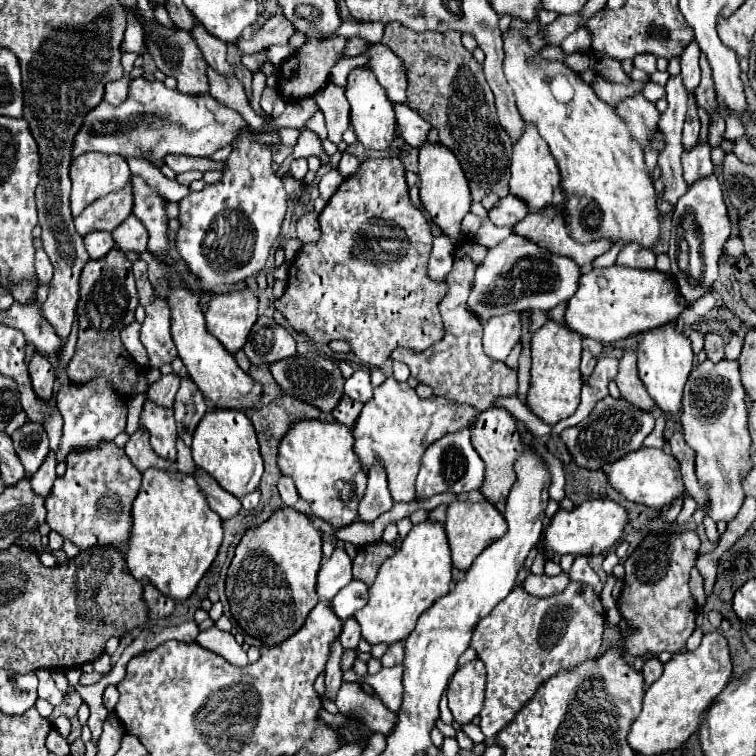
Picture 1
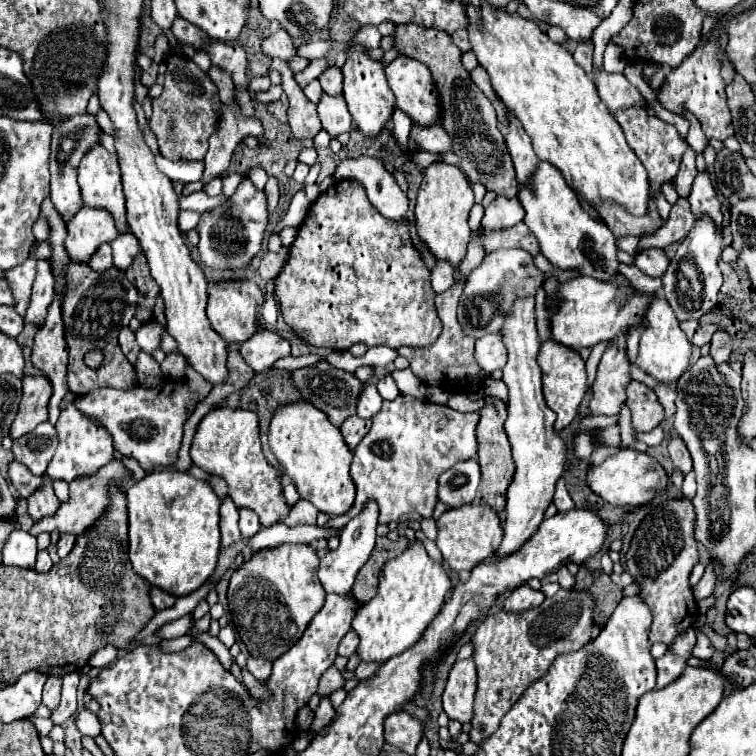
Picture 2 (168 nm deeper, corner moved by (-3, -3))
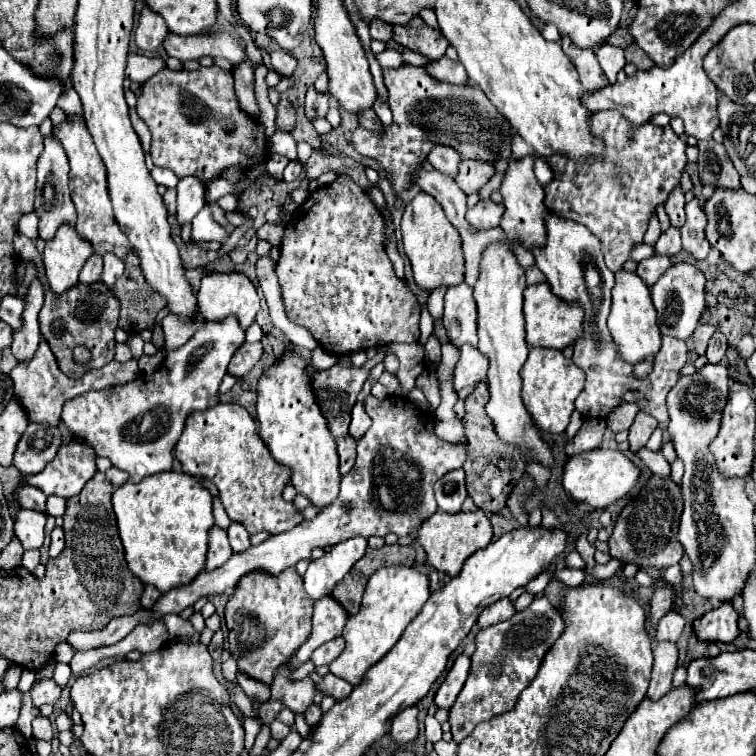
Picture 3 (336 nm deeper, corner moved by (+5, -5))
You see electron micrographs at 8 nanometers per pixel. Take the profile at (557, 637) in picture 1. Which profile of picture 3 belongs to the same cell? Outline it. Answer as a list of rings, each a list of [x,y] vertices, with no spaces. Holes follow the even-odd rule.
[[[540,596],[510,620],[498,622],[476,634],[476,652],[470,658],[472,666],[468,680],[458,694],[456,704],[450,708],[454,742],[462,742],[480,722],[488,722],[496,714],[512,710],[518,694],[534,680],[548,648],[552,648],[552,644],[562,636],[564,628],[560,610],[546,596]]]

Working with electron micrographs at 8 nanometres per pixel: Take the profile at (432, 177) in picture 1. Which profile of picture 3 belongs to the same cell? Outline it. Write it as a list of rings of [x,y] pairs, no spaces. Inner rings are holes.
[[[420,192],[404,210],[402,216],[402,240],[404,252],[410,258],[414,280],[418,286],[426,290],[434,290],[442,284],[454,286],[464,280],[464,256],[462,256],[462,240],[456,228],[448,222],[442,206],[434,196]]]

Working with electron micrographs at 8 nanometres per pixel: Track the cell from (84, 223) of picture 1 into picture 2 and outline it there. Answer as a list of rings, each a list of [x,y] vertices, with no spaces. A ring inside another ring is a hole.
[[[82,208],[68,224],[66,224],[66,240],[64,248],[68,250],[70,260],[88,264],[90,256],[104,244],[112,242],[118,232],[114,226],[114,218],[106,210]]]

